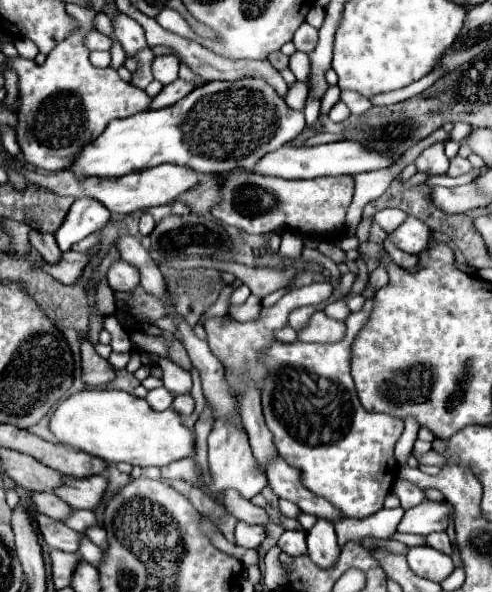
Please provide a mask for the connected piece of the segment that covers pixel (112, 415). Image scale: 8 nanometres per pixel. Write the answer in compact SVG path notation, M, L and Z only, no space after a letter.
M82 389L64 399L50 417L48 429L68 447L100 457L110 465L126 461L138 467L162 467L194 455L194 433L182 425L174 409L152 411L146 399L116 389Z

